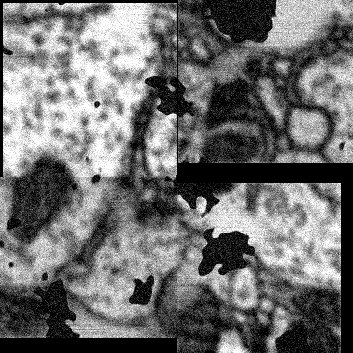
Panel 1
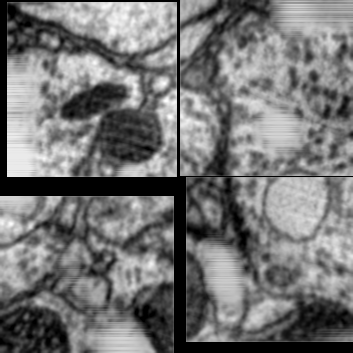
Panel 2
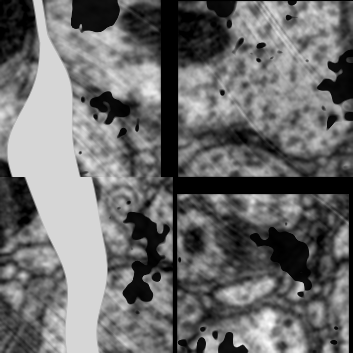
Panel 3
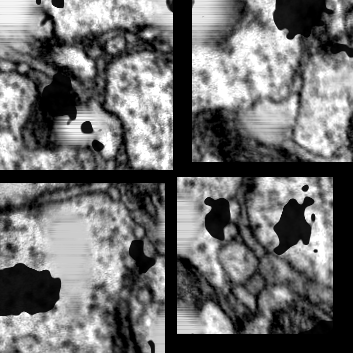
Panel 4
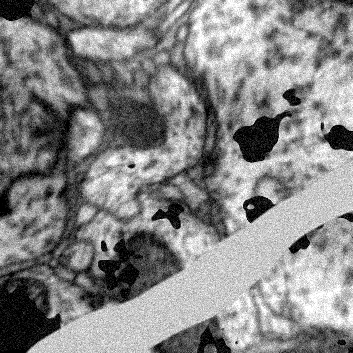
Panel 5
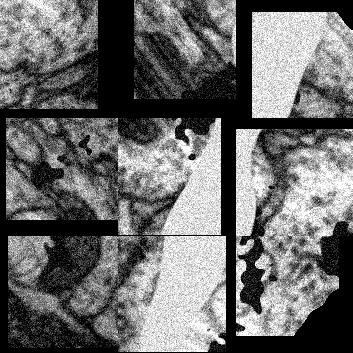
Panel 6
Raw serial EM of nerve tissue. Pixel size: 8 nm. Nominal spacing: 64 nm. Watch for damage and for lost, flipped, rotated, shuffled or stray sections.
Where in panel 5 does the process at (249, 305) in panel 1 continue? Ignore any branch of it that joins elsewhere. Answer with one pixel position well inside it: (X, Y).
(79, 256)

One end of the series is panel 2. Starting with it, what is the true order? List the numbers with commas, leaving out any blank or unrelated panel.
2, 6, 5, 4, 3, 1

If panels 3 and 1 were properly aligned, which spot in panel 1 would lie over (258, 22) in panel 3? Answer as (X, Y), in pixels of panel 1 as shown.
(27, 133)

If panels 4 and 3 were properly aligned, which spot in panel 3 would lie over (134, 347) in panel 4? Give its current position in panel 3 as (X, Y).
(207, 143)

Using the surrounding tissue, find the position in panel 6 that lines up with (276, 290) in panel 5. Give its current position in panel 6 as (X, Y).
(123, 311)

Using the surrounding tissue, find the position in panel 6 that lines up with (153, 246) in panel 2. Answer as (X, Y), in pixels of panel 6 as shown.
(105, 175)

